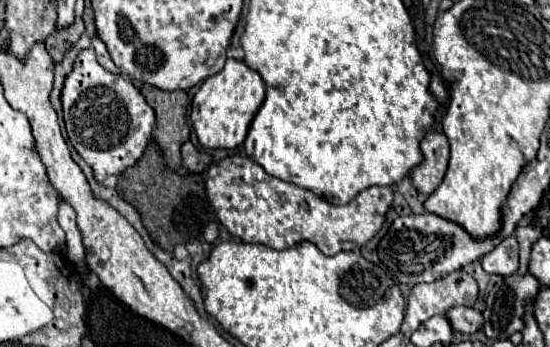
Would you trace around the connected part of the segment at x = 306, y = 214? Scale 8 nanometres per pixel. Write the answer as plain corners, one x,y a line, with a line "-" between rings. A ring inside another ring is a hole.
232,155
222,159
220,163
214,163
208,169
208,179
206,179
206,193
210,203
216,209
216,215
220,219
220,223
236,237
240,237
246,243
262,243
268,245
272,249
288,249
294,243
300,241
312,241
314,245
318,245
318,249
324,255
336,255
344,249
352,249
352,245
366,245
382,227
384,219
386,219
386,211
392,205
392,189
390,187
368,187
362,193
358,193
350,203
346,205
332,205
320,197
316,197
314,193
300,189
292,183
286,183
278,177
268,175
260,165
256,165
250,157
242,157
242,155

